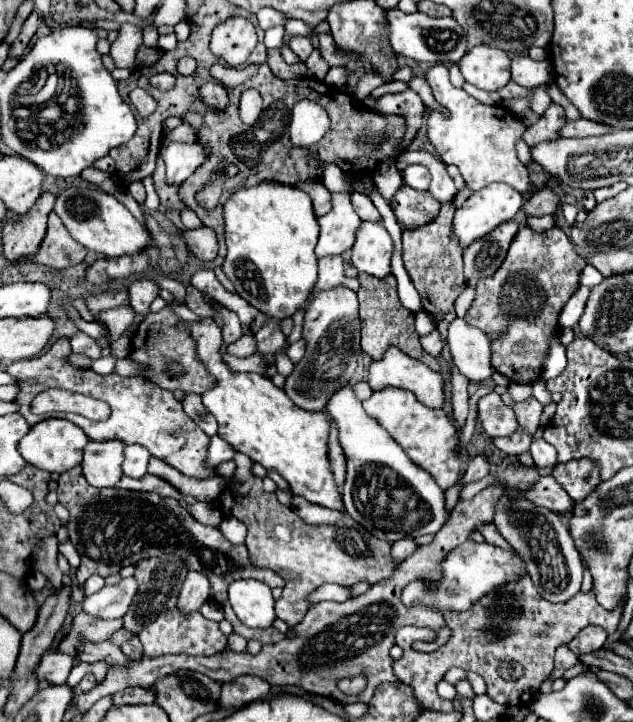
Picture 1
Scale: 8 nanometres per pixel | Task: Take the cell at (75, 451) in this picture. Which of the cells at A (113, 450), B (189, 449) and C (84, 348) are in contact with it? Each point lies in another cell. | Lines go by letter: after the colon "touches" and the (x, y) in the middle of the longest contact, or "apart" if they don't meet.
A: touches (82, 452)
B: touches (80, 429)
C: apart

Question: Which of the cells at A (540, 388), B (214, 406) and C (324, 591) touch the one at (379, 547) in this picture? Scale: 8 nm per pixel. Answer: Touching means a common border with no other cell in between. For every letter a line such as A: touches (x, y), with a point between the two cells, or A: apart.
A: apart
B: touches (246, 454)
C: touches (321, 585)

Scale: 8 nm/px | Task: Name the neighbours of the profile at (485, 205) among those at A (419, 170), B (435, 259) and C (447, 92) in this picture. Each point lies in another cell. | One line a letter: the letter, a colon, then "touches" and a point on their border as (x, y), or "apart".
A: apart
B: touches (455, 233)
C: touches (504, 183)

